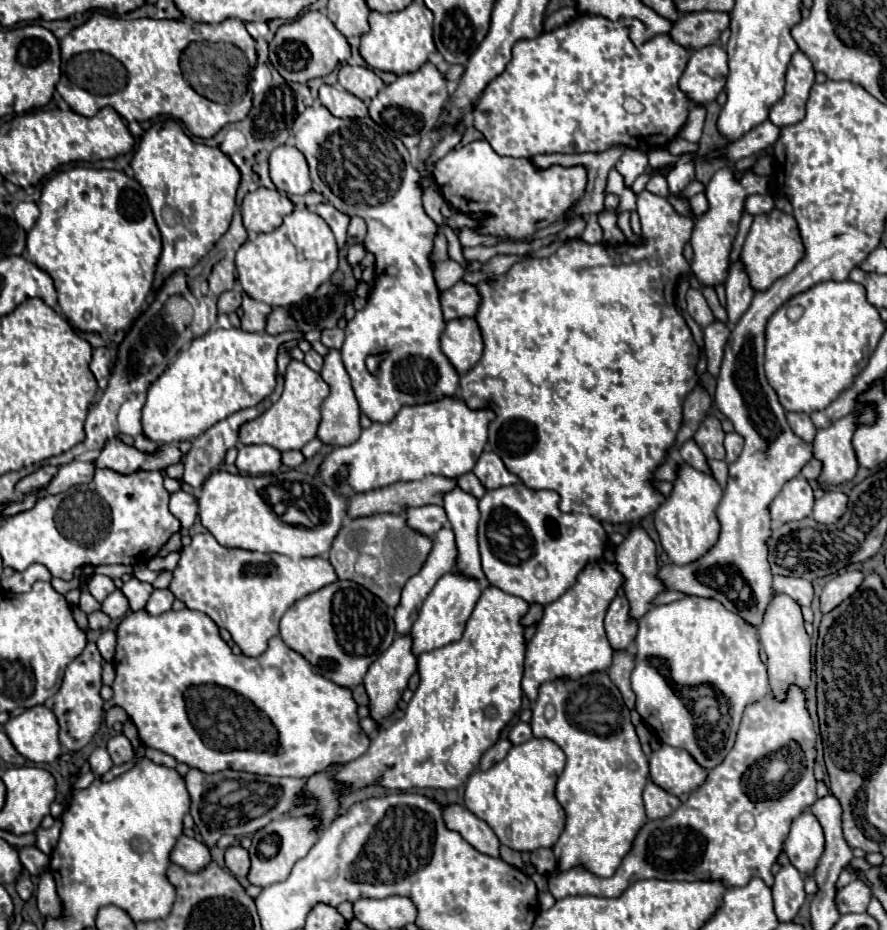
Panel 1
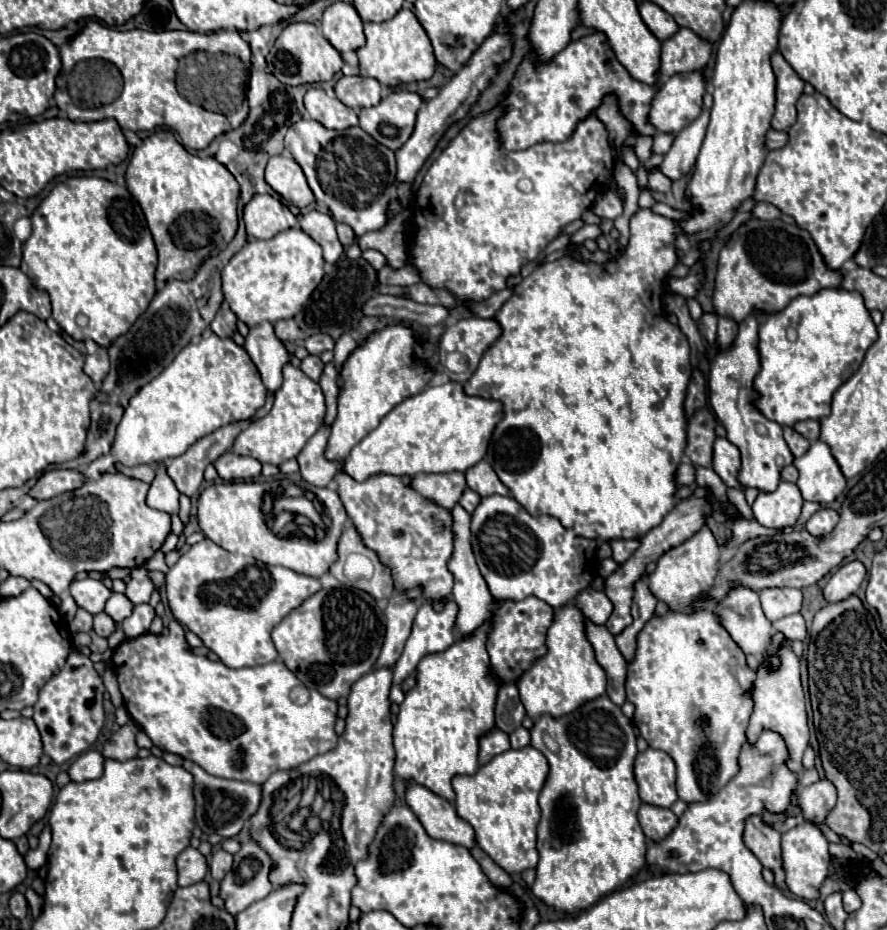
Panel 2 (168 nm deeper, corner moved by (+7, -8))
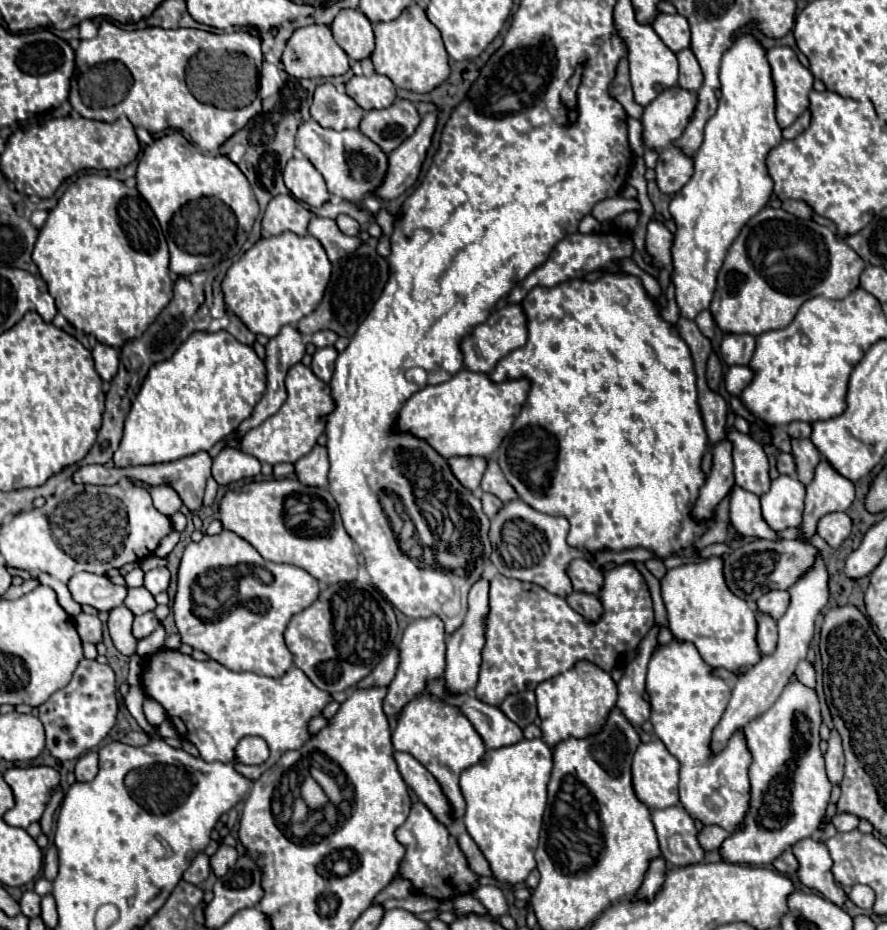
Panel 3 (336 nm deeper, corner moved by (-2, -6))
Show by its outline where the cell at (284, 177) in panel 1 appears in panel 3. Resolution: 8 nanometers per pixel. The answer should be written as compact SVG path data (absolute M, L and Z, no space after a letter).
M304 157L288 161L288 165L284 169L284 183L298 201L302 201L310 207L320 207L330 197L324 177Z

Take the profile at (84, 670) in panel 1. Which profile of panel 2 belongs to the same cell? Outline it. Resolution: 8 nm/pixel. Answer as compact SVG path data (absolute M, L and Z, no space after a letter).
M71 651L65 667L45 683L43 691L39 693L39 701L33 705L33 721L43 737L45 753L55 763L65 763L95 743L105 719L103 693L105 687L93 667L93 661L79 651Z

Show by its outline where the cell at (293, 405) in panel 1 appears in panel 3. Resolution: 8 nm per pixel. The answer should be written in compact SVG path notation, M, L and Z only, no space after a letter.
M296 363L294 367L290 367L286 375L286 391L288 391L288 397L280 407L280 411L268 417L262 425L250 429L240 443L240 449L256 457L260 463L270 463L270 465L284 463L284 461L294 463L300 457L304 457L316 445L318 437L324 433L324 423L320 417L334 409L330 387L324 381L320 381L310 367L302 363Z

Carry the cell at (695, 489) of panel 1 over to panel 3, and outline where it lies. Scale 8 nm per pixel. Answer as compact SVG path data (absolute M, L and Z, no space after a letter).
M708 557L702 563L686 563L670 569L662 579L662 599L674 639L692 643L708 665L722 665L736 675L744 675L760 661L762 655L756 645L756 613L744 599L738 599L726 587L720 557Z

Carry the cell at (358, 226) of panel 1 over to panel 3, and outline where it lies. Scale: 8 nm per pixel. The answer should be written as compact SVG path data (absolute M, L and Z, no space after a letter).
M338 215L338 217L336 217L336 225L338 225L338 229L340 229L342 233L346 233L346 235L358 235L358 231L360 231L358 221L352 219L352 217L348 217L348 215Z

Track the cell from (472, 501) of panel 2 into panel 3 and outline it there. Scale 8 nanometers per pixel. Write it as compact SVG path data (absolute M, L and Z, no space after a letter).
M484 493L484 495L482 495L482 507L484 507L484 513L492 519L492 517L504 507L504 503L502 503L498 497L494 497L494 495L490 495L490 493Z

